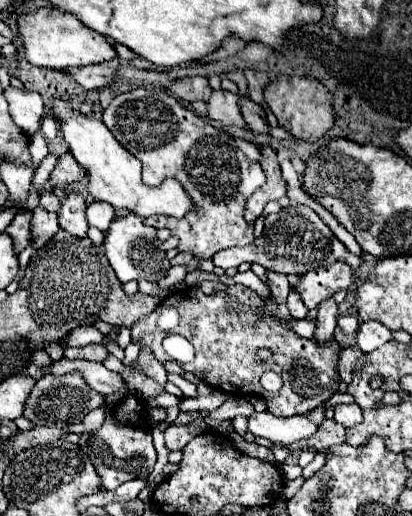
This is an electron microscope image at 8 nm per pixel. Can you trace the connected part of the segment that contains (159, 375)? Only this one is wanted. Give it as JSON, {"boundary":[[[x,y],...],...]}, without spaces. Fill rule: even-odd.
{"boundary":[[[141,349],[136,362],[138,364],[132,364],[132,368],[149,375],[149,377],[153,377],[159,385],[167,383],[167,379],[165,379],[167,373],[165,373],[163,365],[153,357],[153,353],[149,349]]]}

